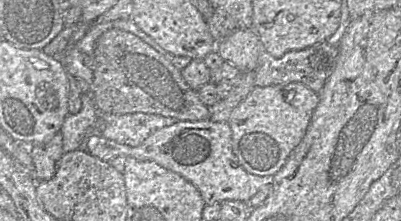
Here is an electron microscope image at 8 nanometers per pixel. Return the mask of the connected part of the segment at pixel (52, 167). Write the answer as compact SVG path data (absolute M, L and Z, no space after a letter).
M56 133L49 141L29 145L35 167L34 177L37 181L49 180L54 177L63 153L63 134Z

